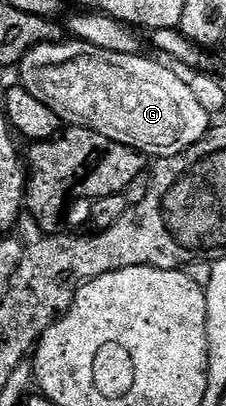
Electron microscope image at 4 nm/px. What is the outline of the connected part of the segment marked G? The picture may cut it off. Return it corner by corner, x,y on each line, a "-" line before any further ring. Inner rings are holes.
65,38
54,44
39,44
31,48
20,59
18,65
18,71
20,71
19,83
26,90
30,90
30,94
34,94
34,98
38,98
38,102
46,102
46,106
50,106
50,110
54,110
54,114
58,114
58,118
65,125
94,130
114,142
122,142
122,146
130,146
134,150
138,150
146,158
163,158
174,154
182,154
182,150
198,143
210,131
210,123
208,124
210,114
206,110
202,110
198,98
194,98
194,90
190,90
190,86
186,82
182,82
182,78
178,78
176,71
171,67
168,69
167,66
169,67
169,65
167,63
161,62
159,59
156,60
147,60
144,54
118,54
114,50
102,50
98,46
90,46
84,40

